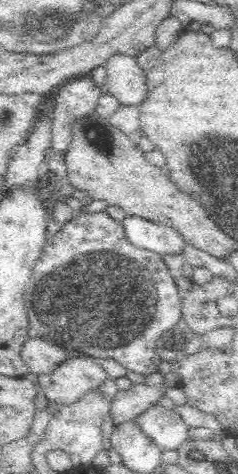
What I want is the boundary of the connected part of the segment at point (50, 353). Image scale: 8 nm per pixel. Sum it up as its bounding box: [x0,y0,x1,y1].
[23,339,83,375]

